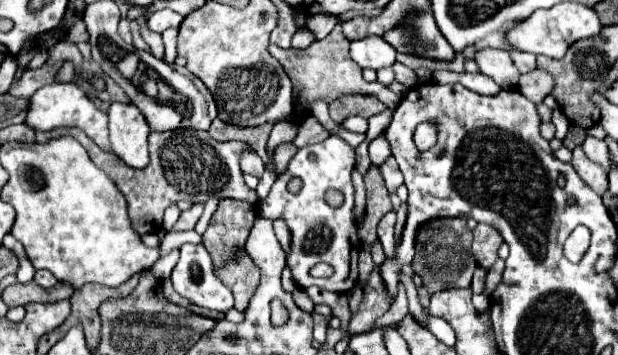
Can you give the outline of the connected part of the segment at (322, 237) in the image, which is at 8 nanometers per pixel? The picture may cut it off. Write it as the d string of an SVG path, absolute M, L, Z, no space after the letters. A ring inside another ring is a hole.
M331 135L323 143L299 149L297 155L291 159L289 169L277 177L269 195L257 205L259 217L283 219L287 223L291 233L287 267L291 269L291 275L301 289L307 289L311 285L317 285L333 293L347 293L349 289L353 289L355 275L351 281L351 249L353 249L351 235L357 235L357 225L353 219L353 183L351 183L353 167L355 167L355 149L341 137ZM291 177L299 177L303 181L301 191L295 195L287 191L287 183ZM327 189L341 191L345 195L345 203L337 209L329 207L325 203ZM321 261L329 263L335 269L335 273L329 279L309 275L309 271Z

